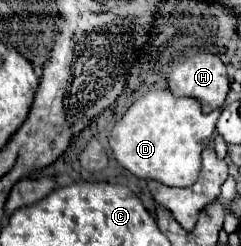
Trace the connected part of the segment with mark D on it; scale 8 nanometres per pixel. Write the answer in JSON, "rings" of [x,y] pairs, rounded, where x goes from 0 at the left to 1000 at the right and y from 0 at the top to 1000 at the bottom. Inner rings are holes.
{"rings":[[[627,366],[560,407],[452,545],[477,650],[568,724],[660,732],[668,748],[776,764],[826,724],[834,618],[867,585],[917,447],[842,463],[809,398],[734,398],[701,366]]]}

